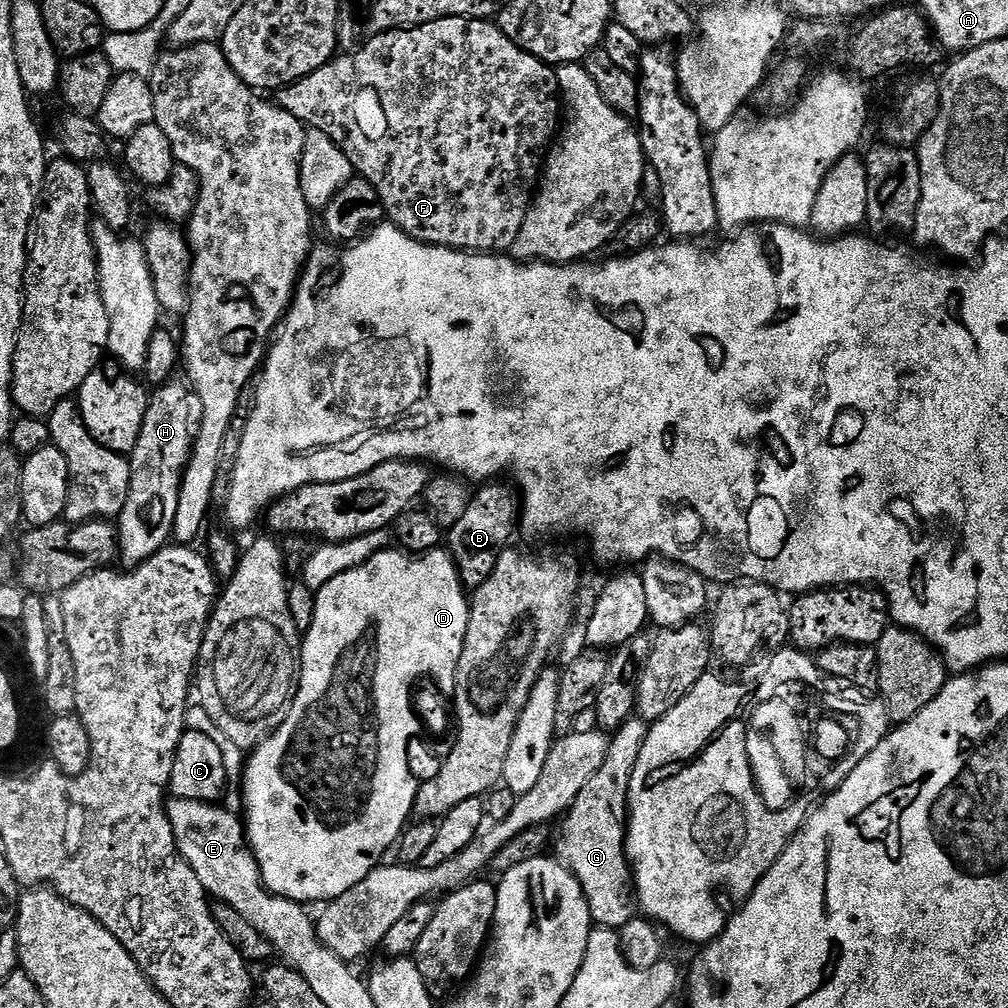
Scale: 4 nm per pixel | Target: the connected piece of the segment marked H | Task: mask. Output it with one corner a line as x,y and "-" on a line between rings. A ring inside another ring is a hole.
170,379
149,395
146,418
142,418
142,434
138,434
138,442
128,460
130,490
126,494
126,506
122,506
116,524
120,539
118,560
125,569
137,568
142,561
169,547
176,527
180,479
201,422
202,402
192,385
183,379

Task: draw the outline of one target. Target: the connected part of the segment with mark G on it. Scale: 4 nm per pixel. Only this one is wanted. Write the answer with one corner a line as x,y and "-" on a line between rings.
639,718
627,720
611,737
608,746
608,757
602,762
602,768
586,786
578,798
564,813
560,828
560,837
555,837
555,855
560,863
566,865
578,878
582,890
586,894
586,902
590,906
593,925
602,928
624,928
626,922
634,919
634,885
632,883
632,866
628,863
628,850
626,847
626,833
628,831
628,786
630,774
634,770
634,762
638,762
638,754
642,750
642,742
648,737
649,725

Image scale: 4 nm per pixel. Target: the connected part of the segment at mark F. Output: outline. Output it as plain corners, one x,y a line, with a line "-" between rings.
442,18
438,22
417,28
383,32
381,36
373,36
363,42
365,44
357,52
352,52
349,56
337,55
309,76
284,85
278,92
280,107
294,114
294,118
298,118
308,128
322,130
322,134
326,134
343,150
346,158
350,158
353,173
374,186
385,217
410,238
423,244
456,248
459,252
507,253
518,238
518,230
522,230
522,222
542,175
546,153
554,143
562,120
562,97
556,81
556,68
522,50
510,38
506,38
504,31
488,18

